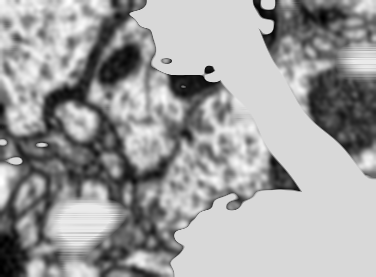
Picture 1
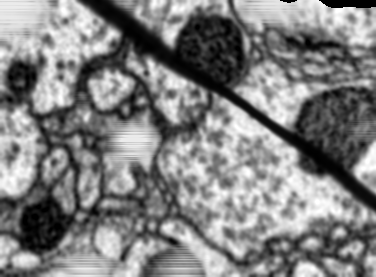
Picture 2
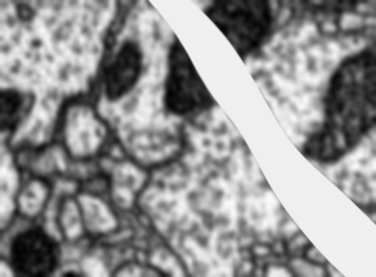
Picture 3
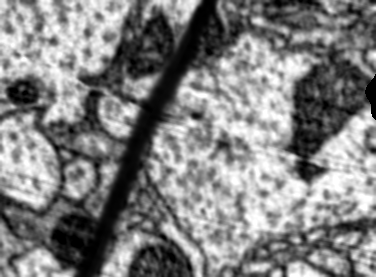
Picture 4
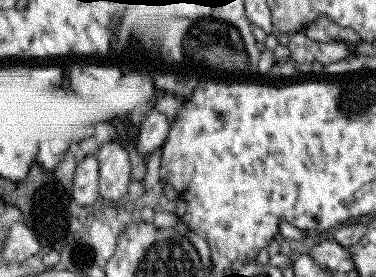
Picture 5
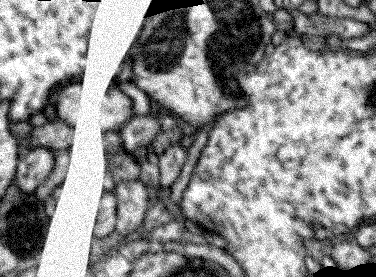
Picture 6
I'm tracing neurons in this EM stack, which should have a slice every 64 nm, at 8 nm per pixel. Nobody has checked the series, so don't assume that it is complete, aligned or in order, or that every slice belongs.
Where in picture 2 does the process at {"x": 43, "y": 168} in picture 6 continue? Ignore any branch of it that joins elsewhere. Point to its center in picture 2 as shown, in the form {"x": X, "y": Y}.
{"x": 55, "y": 164}

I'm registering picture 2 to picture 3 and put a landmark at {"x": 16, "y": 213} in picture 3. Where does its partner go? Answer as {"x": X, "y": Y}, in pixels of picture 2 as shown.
{"x": 40, "y": 176}

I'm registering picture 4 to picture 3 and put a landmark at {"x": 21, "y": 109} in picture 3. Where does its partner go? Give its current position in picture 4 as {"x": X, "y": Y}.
{"x": 41, "y": 100}

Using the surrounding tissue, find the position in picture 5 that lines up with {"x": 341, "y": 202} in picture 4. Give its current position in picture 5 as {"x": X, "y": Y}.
{"x": 339, "y": 200}

